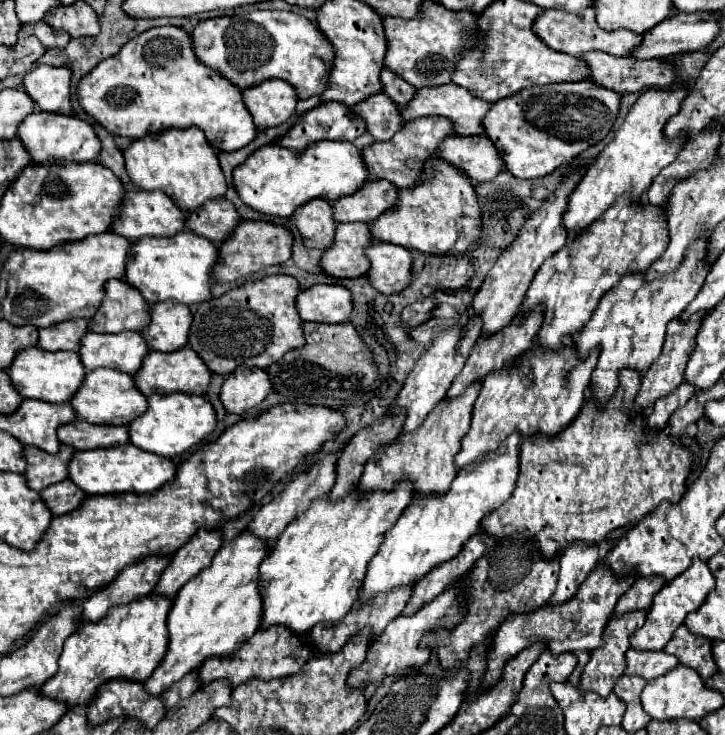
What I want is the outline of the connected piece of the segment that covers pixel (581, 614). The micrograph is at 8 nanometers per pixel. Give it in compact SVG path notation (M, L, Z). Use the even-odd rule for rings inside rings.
M595 566L593 574L589 574L589 578L585 578L585 582L579 586L577 594L563 604L545 604L539 606L537 610L529 612L529 614L515 614L513 618L507 618L497 634L495 634L495 646L489 654L489 664L487 664L487 674L483 676L481 688L489 688L493 684L499 682L501 672L505 662L511 656L517 656L523 648L527 648L533 642L543 642L547 644L547 650L557 656L563 652L581 652L581 650L595 650L603 644L603 630L609 622L609 618L613 616L615 604L619 600L619 596L629 590L633 578L625 578L625 582L617 582L617 578L613 578L613 574L609 574L609 570L601 570L601 566Z

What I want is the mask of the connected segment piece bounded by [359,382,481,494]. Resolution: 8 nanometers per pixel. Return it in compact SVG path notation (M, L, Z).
M481 382L477 386L469 386L461 398L453 398L453 402L441 400L425 418L425 422L415 430L413 434L401 434L395 442L381 446L373 458L369 458L365 472L359 480L361 492L371 492L375 488L379 490L393 490L393 486L399 480L413 480L413 486L417 494L431 494L431 492L447 492L451 480L457 474L457 468L453 466L453 458L459 452L461 438L469 432L471 422L471 410L473 402L477 400L477 394L481 390Z

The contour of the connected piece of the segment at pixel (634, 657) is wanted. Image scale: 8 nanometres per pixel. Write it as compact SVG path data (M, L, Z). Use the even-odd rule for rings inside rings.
M627 650L627 672L625 674L639 674L645 680L657 678L661 674L667 674L671 668L679 664L679 660L671 654L665 654L663 650Z

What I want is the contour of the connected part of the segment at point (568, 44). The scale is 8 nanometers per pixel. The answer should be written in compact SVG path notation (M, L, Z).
M587 8L581 14L569 14L565 10L543 10L537 14L533 22L533 32L547 44L548 47L565 54L571 54L575 58L581 58L585 52L601 50L613 56L629 56L633 48L641 44L641 36L633 34L631 30L601 30L595 20L595 10Z

